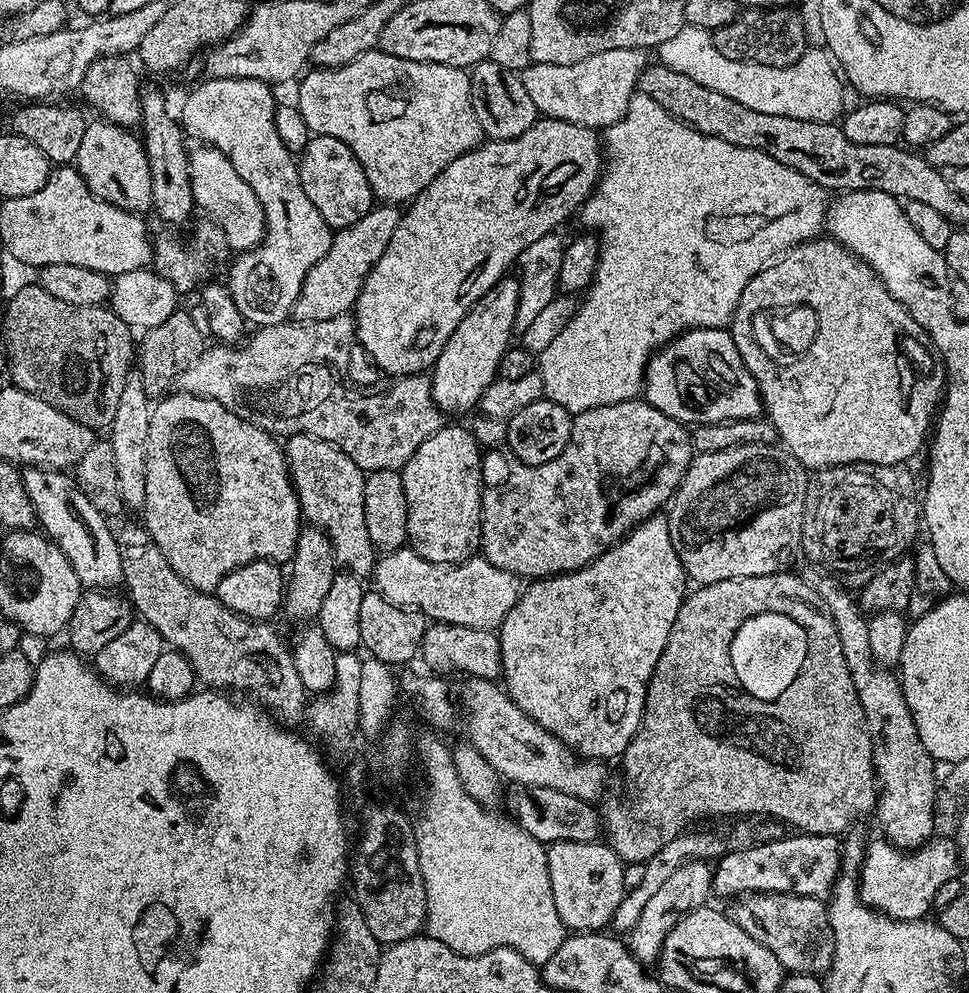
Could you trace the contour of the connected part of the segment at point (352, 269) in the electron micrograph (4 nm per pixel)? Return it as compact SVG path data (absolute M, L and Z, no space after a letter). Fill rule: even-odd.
M373 206L366 215L358 218L358 222L354 222L354 226L339 229L332 237L330 250L326 250L326 258L314 262L310 274L306 274L306 282L302 282L294 309L295 319L318 322L351 313L370 270L378 258L382 258L386 246L390 246L390 238L394 238L401 215L401 209L396 206Z

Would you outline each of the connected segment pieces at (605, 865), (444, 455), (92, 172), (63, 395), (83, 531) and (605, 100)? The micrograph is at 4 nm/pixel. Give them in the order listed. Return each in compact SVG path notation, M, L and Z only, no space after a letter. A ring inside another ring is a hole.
M558 842L551 845L547 853L554 906L558 906L565 929L573 933L594 932L611 925L614 910L618 910L618 902L622 902L626 891L625 861L604 842Z
M445 426L426 438L402 469L408 507L408 544L430 562L460 564L481 551L482 447L464 428Z
M96 118L96 121L93 119L86 126L86 134L82 134L82 142L78 146L74 167L92 193L98 199L110 202L110 206L118 206L122 210L137 214L147 213L152 208L150 162L147 150L144 148L144 141L135 131L111 124L109 120L103 118Z
M38 282L7 297L6 303L4 348L8 351L11 383L42 398L42 402L50 402L50 406L74 418L74 422L82 422L82 426L93 430L111 429L114 413L118 411L118 402L122 402L122 390L134 368L133 329L122 322L122 318L114 315L111 307L69 306L59 298L46 294L46 290L42 290Z
M55 468L23 469L26 494L30 494L30 502L36 511L36 518L43 535L66 554L70 566L78 574L81 587L88 590L110 590L123 581L122 554L117 533L112 532L109 521L94 506L90 506L90 498L82 494L76 485L75 475Z
M638 48L602 50L602 54L590 54L590 58L582 58L582 62L574 62L570 66L531 63L523 72L519 73L519 77L541 117L570 122L583 128L603 130L621 120L626 114L626 110L630 106L630 98L636 95L640 76L646 67L644 56L645 53Z

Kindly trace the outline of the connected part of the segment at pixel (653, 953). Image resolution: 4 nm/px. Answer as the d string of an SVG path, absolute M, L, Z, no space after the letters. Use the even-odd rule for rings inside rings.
M688 860L670 874L670 878L651 896L650 902L642 909L642 915L630 933L630 947L633 956L645 966L655 965L660 958L660 951L670 934L670 930L682 916L695 908L705 907L708 896L713 895L712 874L714 868L707 860ZM632 939L632 940L631 940Z

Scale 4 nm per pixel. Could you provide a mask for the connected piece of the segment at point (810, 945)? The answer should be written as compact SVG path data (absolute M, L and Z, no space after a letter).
M749 892L737 899L730 909L732 921L754 942L762 942L766 950L778 958L788 974L823 974L834 958L834 930L830 926L828 906L813 896L782 894L781 892Z

